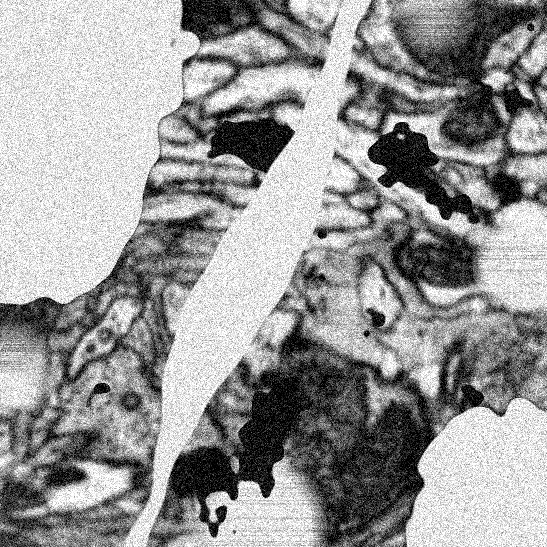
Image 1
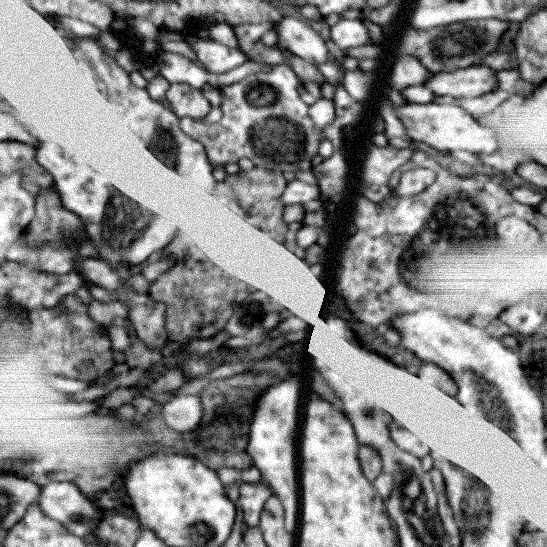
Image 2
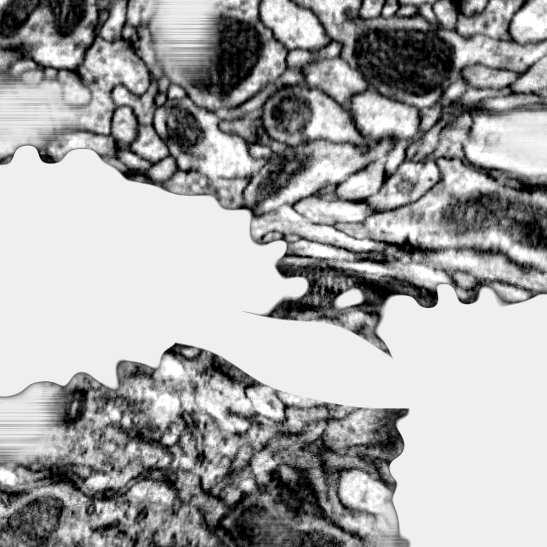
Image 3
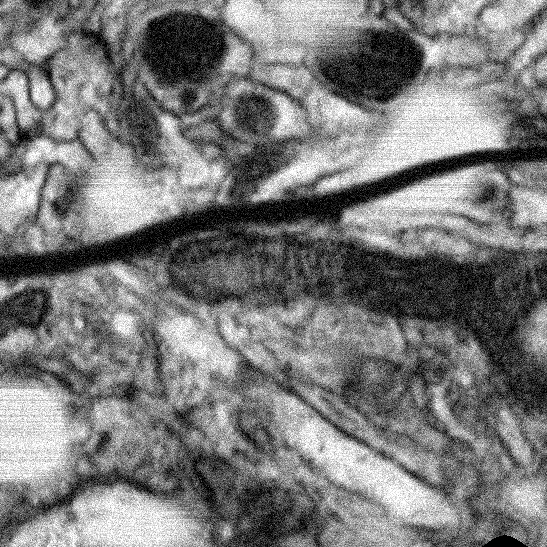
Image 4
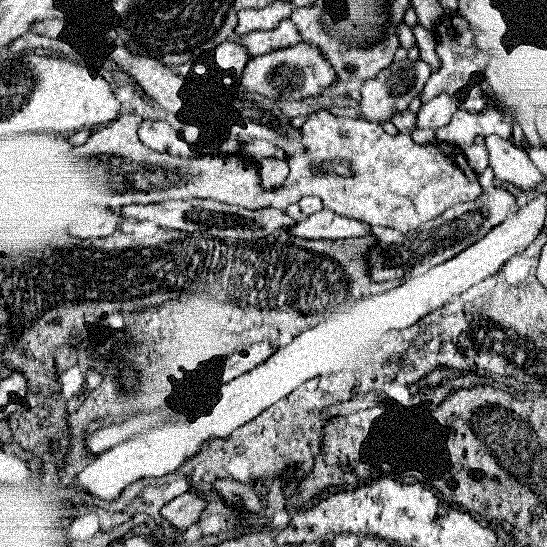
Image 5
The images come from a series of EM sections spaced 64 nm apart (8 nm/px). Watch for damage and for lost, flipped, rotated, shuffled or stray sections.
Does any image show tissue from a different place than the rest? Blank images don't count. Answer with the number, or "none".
2

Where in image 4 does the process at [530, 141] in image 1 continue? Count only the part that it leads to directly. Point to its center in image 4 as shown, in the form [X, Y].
[123, 153]

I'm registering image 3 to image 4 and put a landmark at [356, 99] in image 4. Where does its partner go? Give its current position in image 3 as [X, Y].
[389, 94]

